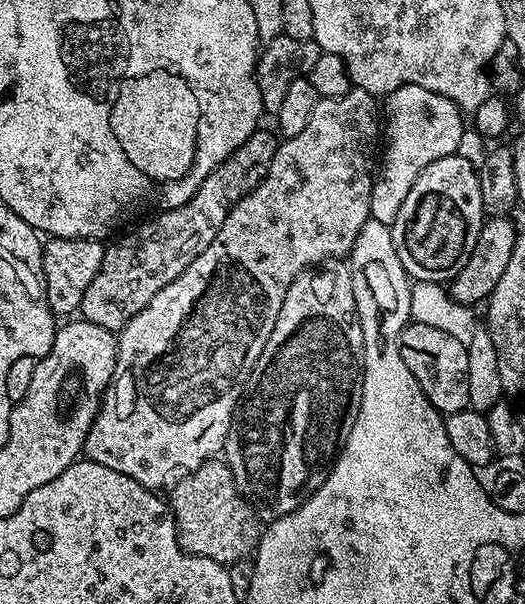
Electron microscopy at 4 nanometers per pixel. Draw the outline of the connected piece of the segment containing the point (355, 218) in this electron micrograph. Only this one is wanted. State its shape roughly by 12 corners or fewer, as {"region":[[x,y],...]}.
{"region":[[377,96],[322,99],[118,332],[83,454],[215,460],[286,289],[351,256]]}

